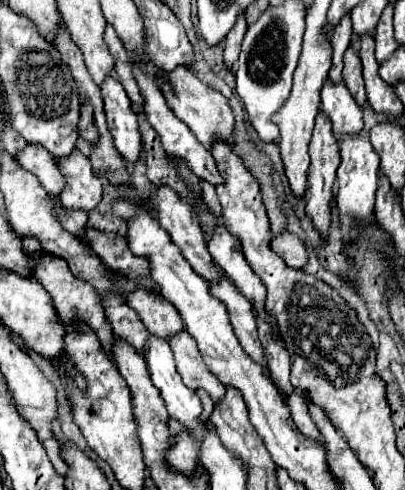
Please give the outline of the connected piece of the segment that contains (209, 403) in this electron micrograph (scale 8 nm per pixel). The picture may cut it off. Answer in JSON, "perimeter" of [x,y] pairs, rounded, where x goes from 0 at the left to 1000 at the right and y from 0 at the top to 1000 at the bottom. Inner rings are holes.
{"perimeter":[[[481,796],[481,804],[486,804],[486,808],[496,812],[496,820],[501,820],[501,845],[496,845],[496,857],[501,857],[501,861],[511,861],[531,824],[526,824],[526,816],[516,812],[516,804],[511,804],[506,796]]]}

